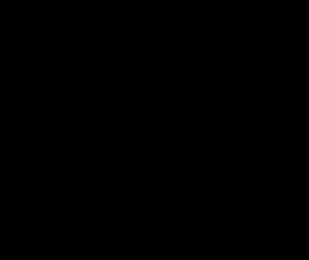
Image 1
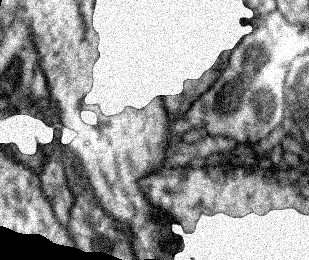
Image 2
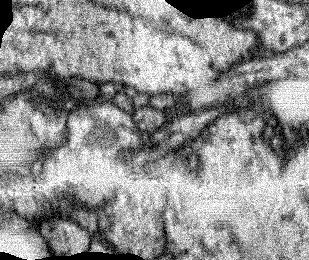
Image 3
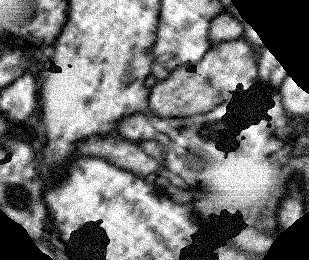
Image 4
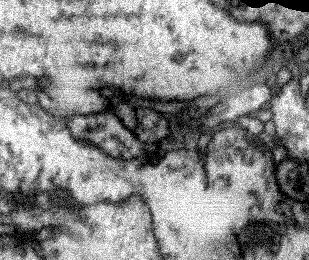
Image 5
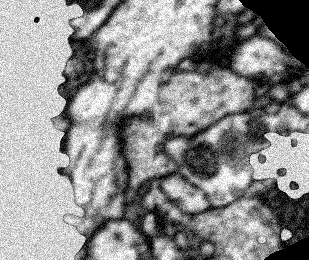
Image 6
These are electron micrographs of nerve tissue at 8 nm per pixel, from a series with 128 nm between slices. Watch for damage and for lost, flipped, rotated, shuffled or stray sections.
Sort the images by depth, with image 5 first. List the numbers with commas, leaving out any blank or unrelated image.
5, 3, 4, 2, 6

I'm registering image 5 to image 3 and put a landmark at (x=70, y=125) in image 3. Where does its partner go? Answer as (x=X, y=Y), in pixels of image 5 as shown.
(x=67, y=135)

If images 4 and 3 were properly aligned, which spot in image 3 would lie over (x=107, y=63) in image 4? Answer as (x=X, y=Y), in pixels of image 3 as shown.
(x=228, y=167)

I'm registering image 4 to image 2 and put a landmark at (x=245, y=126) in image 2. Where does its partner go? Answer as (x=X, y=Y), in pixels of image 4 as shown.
(x=204, y=172)

